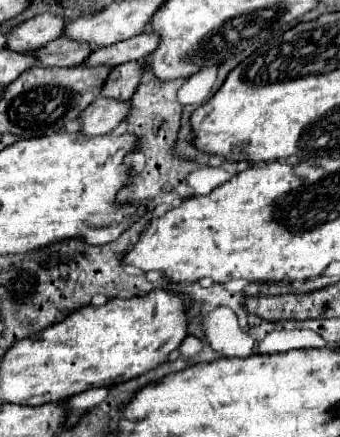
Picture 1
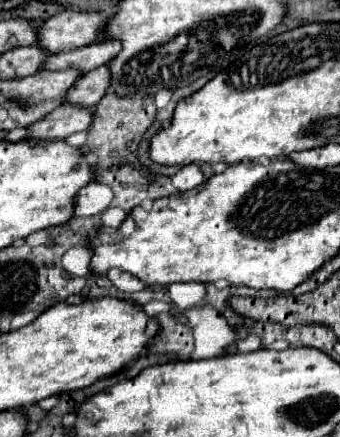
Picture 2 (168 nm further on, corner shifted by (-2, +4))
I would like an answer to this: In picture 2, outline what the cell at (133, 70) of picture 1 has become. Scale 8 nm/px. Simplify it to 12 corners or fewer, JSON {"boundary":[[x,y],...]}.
{"boundary":[[109,69],[83,73],[65,93],[73,107],[95,107],[107,93]]}

